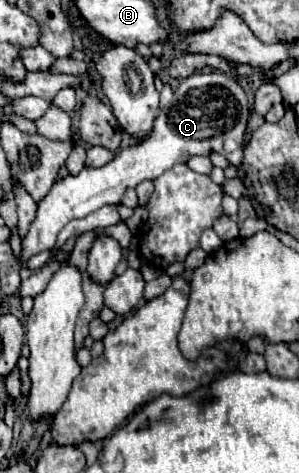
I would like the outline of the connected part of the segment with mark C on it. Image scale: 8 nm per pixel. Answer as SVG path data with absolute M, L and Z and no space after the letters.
M194 73L180 81L174 91L174 101L170 107L156 117L154 129L148 139L138 145L126 147L110 163L100 169L84 167L76 177L68 175L56 181L50 193L38 203L36 219L30 225L28 235L22 239L20 259L28 261L40 251L52 249L58 231L72 219L90 215L104 205L118 205L126 189L136 187L144 179L156 179L176 163L186 163L188 157L210 153L224 155L234 167L242 163L244 131L250 117L248 97L236 77L226 73Z

